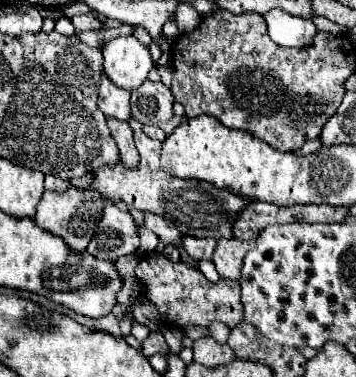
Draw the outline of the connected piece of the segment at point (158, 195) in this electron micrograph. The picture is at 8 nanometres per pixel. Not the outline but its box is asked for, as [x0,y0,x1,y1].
[89,132,247,240]

